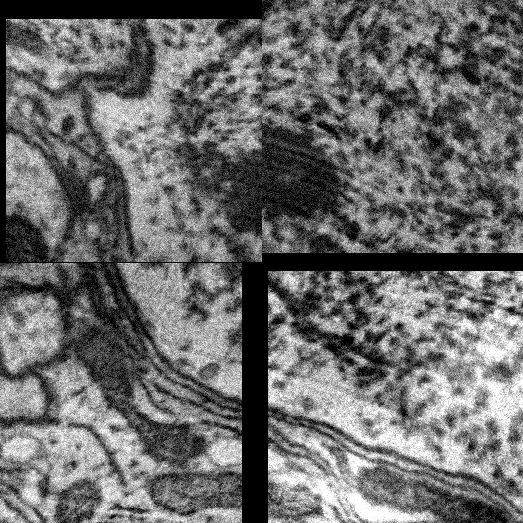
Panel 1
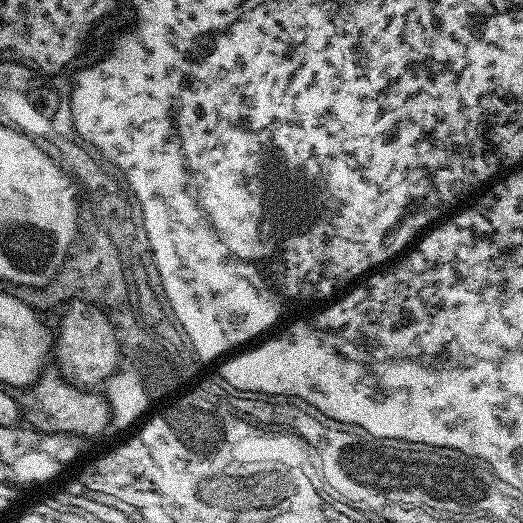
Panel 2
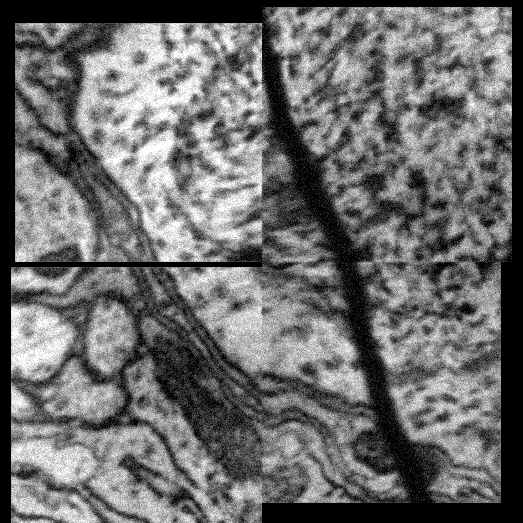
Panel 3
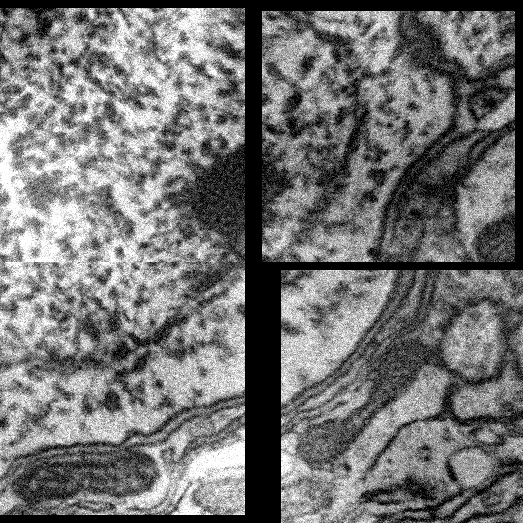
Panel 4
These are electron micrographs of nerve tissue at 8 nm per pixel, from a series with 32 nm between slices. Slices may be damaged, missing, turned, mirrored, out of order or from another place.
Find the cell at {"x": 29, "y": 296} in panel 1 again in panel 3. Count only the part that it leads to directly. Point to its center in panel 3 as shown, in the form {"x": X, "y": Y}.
{"x": 111, "y": 338}

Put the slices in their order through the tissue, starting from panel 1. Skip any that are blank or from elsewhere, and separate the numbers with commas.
1, 4, 2, 3

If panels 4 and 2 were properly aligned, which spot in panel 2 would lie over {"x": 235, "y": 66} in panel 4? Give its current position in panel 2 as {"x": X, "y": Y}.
{"x": 285, "y": 68}

